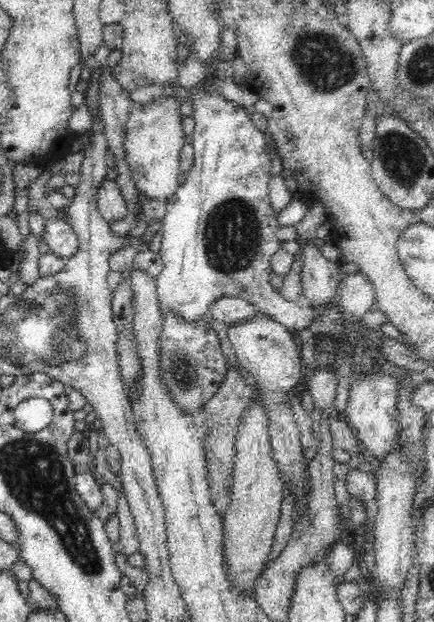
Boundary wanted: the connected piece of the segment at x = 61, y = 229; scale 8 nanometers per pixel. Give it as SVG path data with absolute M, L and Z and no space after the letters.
M50 219L44 225L44 235L41 238L48 245L48 249L67 261L78 253L78 238L73 227L61 219Z

